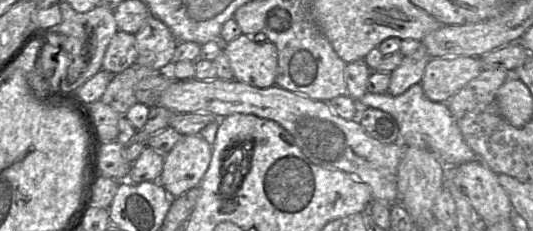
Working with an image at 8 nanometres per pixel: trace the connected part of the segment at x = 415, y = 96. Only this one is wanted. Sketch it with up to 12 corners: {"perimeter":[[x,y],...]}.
{"perimeter":[[419,83],[398,96],[366,92],[361,108],[390,114],[404,146],[444,166],[481,161],[447,104]]}

